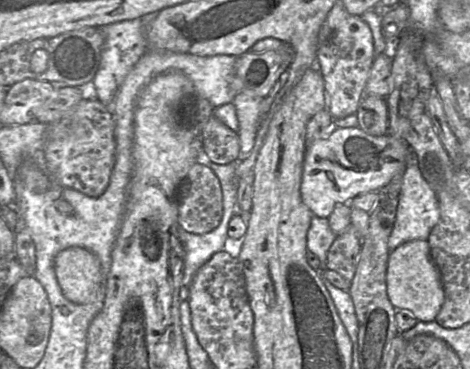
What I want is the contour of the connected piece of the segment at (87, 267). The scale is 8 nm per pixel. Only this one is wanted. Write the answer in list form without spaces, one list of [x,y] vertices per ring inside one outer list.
[[[68,247],[58,252],[54,270],[63,295],[85,305],[96,299],[103,274],[98,257],[85,248]]]

